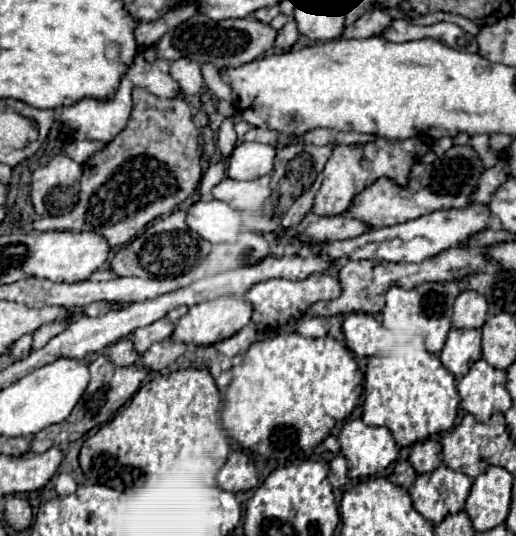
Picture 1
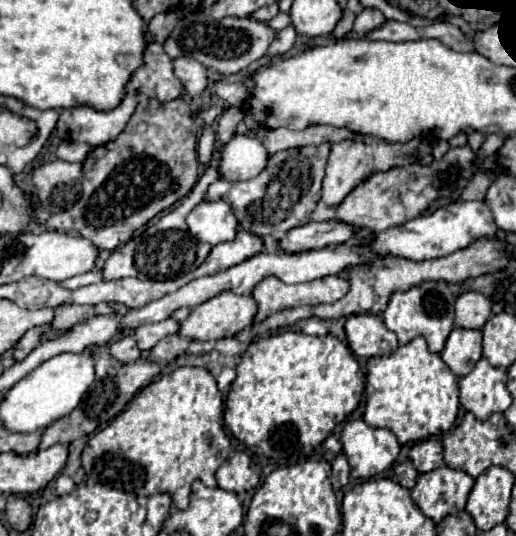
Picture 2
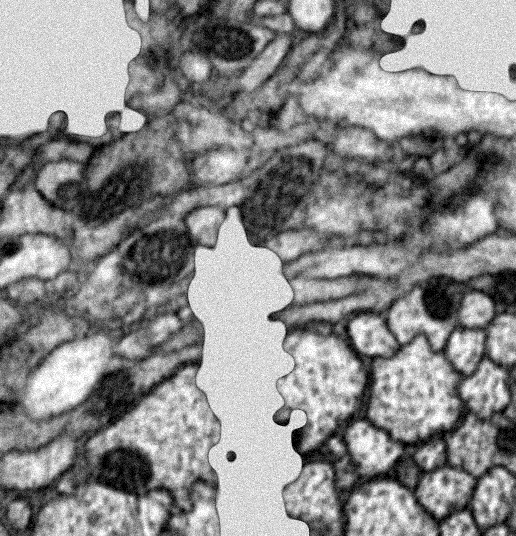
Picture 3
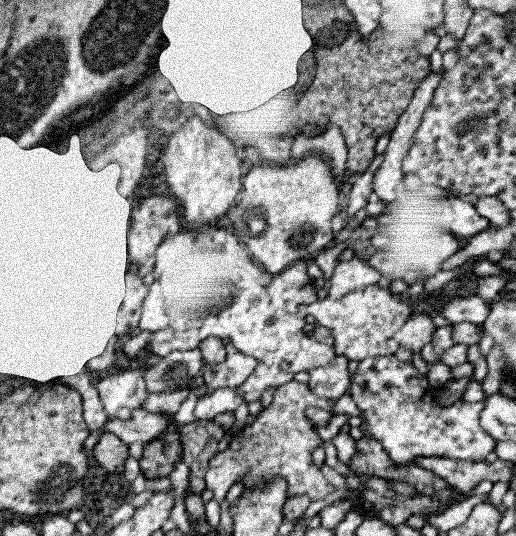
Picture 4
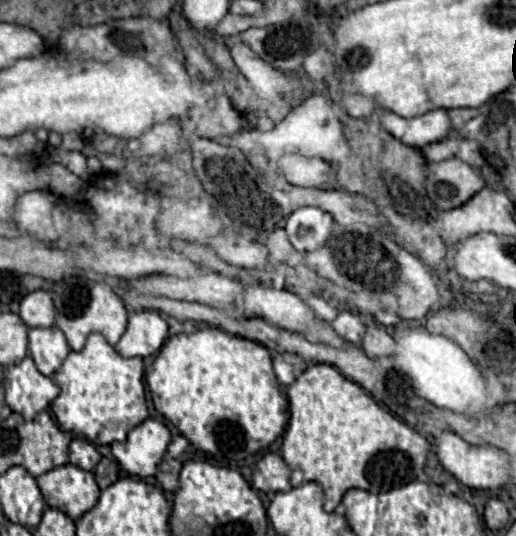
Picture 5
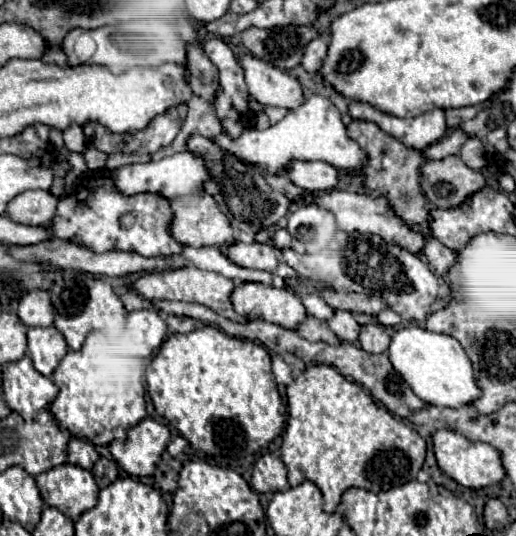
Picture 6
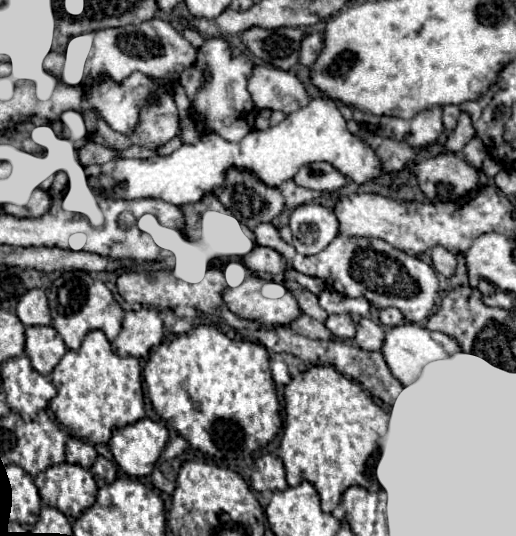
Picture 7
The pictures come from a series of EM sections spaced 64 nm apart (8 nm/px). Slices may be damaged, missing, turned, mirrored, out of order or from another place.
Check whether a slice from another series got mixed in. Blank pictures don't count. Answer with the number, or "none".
4

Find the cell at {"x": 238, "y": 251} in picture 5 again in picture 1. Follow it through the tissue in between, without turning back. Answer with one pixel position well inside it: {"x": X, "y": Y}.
{"x": 344, "y": 228}

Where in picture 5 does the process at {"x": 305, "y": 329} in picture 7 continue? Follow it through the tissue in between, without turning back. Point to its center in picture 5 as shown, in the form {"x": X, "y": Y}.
{"x": 321, "y": 332}

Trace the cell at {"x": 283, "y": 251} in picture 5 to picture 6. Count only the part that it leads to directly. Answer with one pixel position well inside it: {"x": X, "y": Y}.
{"x": 281, "y": 239}

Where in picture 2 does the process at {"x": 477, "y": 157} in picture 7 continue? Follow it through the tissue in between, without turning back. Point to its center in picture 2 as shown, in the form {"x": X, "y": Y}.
{"x": 74, "y": 152}

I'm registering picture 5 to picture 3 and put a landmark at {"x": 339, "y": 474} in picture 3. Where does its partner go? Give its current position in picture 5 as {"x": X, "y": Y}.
{"x": 176, "y": 474}

